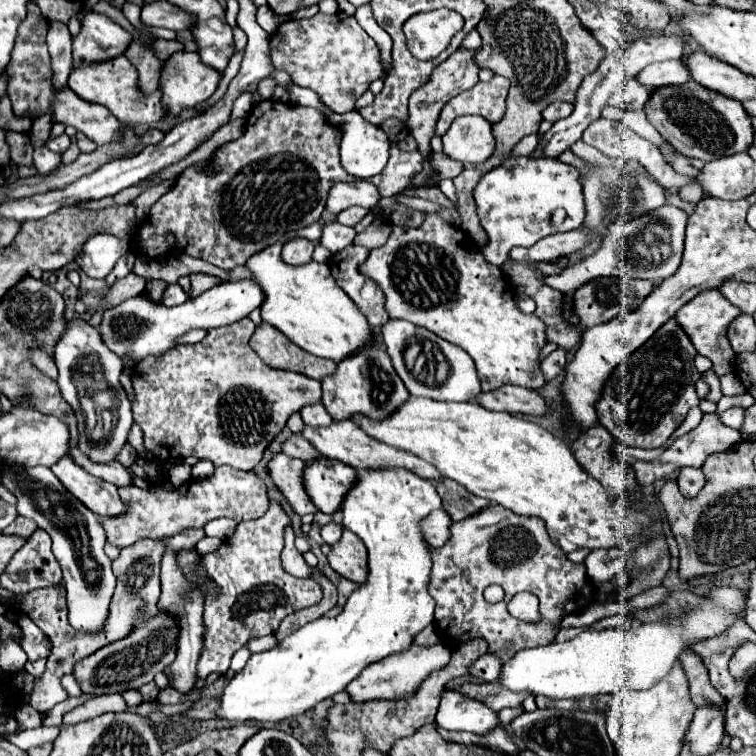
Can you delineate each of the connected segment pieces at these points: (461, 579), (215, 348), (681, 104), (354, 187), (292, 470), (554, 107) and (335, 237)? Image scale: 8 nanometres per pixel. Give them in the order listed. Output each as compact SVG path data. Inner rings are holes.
M491 505L491 507L483 509L481 513L475 513L473 517L453 523L451 539L441 549L433 549L431 555L433 555L433 569L431 569L429 593L437 601L437 607L435 607L437 637L441 641L445 641L445 645L449 645L451 649L457 649L457 645L461 645L461 641L467 643L471 639L485 639L489 643L489 653L495 653L501 659L501 665L503 665L503 661L513 659L513 655L519 653L521 649L553 643L563 617L583 611L597 599L595 583L587 577L585 565L571 563L567 559L567 555L561 553L561 549L557 549L557 545L553 541L549 541L549 535L545 531L545 525L541 519L515 515L501 505ZM493 583L497 583L505 589L505 599L497 605L491 605L483 599L483 591ZM519 591L529 591L539 599L539 613L543 615L541 623L537 623L537 625L523 623L509 615L507 603Z
M243 319L243 321L237 321L233 325L227 325L227 327L219 327L219 329L209 329L205 339L195 343L195 345L177 345L173 347L169 353L165 353L165 357L149 357L149 361L141 361L141 365L137 365L137 369L133 371L131 379L133 379L133 389L135 389L135 403L133 403L133 419L135 423L141 425L143 429L143 445L145 445L145 451L149 451L155 459L159 459L159 449L167 449L169 453L169 459L185 459L189 455L195 455L199 459L209 459L215 467L219 465L229 465L229 467L237 467L237 469L243 469L243 471L251 471L263 457L265 449L269 447L269 443L279 435L279 431L283 431L287 419L293 415L293 413L299 413L303 407L307 405L313 405L313 403L319 403L321 401L321 383L315 381L315 379L309 379L305 375L299 375L299 373L287 373L287 371L277 371L277 369L271 369L267 367L259 357L257 353L249 347L250 339L255 331L256 326L253 325L251 319Z
M695 81L693 91L679 85L655 89L645 109L649 123L685 157L713 161L719 157L735 155L739 151L747 151L753 143L753 125L743 105Z
M355 181L355 183L337 183L327 199L327 211L337 215L347 207L359 205L365 209L377 207L381 195L377 193L377 187L373 187L369 181Z
M281 453L275 455L273 461L269 463L269 477L289 499L295 513L299 515L317 513L317 507L309 501L309 495L305 493L305 483L301 481L301 469L305 469L305 463L301 459L293 459Z
M551 103L551 105L547 105L545 111L543 111L543 119L555 123L555 121L559 121L559 119L569 117L571 113L573 113L573 105L571 105L571 103Z
M331 223L331 225L325 225L325 229L323 229L321 245L325 245L331 253L337 253L337 251L345 249L347 245L351 245L353 239L355 239L355 235L357 233L355 233L353 227Z

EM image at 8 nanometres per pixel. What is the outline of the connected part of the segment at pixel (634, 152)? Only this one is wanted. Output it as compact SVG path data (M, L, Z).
M603 117L595 119L595 121L583 131L583 141L585 141L587 145L595 145L595 149L599 149L599 151L601 151L603 155L607 155L607 157L635 159L635 161L639 161L665 189L669 189L669 187L683 187L683 185L691 183L689 177L683 177L683 175L675 173L673 167L663 161L661 151L659 151L653 143L641 139L637 133L633 133L627 125L623 125L623 123L619 123L619 121L611 121L611 119L603 119Z

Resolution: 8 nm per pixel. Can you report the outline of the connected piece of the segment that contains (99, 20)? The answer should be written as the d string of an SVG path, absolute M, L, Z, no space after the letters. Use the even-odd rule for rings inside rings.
M85 13L81 19L81 33L73 39L73 67L87 63L101 63L125 53L133 41L121 25L101 13Z

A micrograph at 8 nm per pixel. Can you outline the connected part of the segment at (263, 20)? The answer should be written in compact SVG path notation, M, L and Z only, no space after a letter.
M267 5L259 7L257 11L257 23L267 31L267 33L275 33L275 29L279 29L279 25L283 25L285 21L289 21L291 17L279 17L275 15Z

